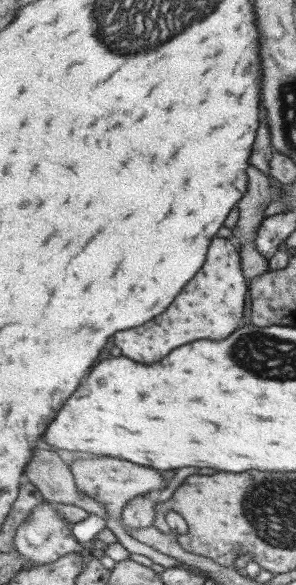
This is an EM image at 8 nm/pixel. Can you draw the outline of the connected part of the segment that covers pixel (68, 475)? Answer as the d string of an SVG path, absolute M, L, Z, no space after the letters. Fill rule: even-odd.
M34 450L25 470L26 481L38 487L50 504L62 503L80 505L89 513L99 514L107 520L104 504L80 492L72 474L71 466L66 464L52 450Z

